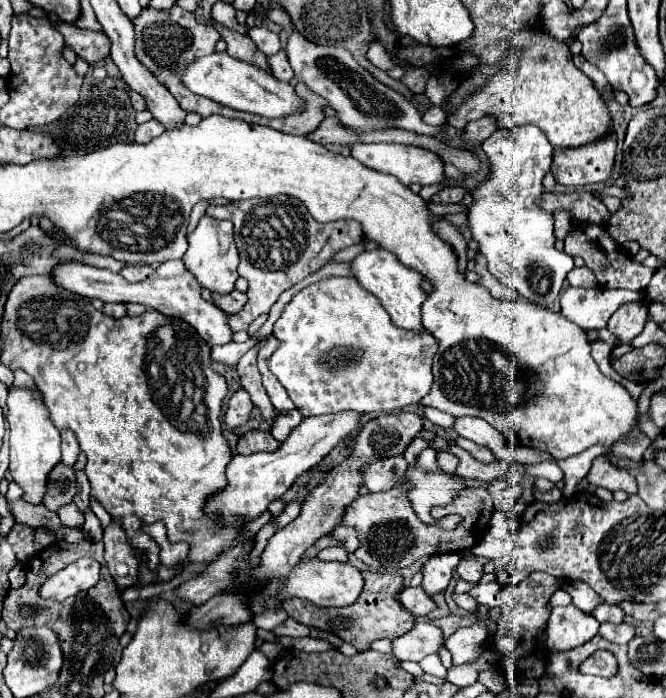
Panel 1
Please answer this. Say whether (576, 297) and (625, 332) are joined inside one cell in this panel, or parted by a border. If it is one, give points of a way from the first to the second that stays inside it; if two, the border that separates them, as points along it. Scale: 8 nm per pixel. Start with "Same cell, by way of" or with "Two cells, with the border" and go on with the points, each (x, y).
Two cells, with the border (607, 329), (608, 320), (620, 306), (623, 306), (626, 302), (643, 299)

